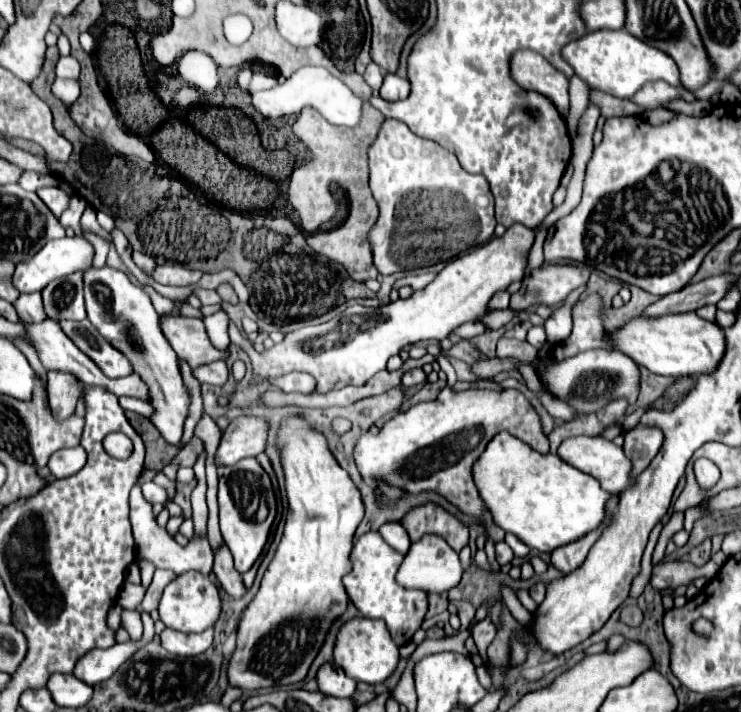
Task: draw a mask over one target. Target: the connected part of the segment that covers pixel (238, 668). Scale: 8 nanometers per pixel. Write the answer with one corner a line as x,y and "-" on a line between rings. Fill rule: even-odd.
296,414
284,416
282,426
276,434
276,448
280,452
280,462
284,470
288,516
276,556
262,578
258,594
246,606
240,620
236,650
228,666
228,680
230,686
238,686
242,690
280,688
302,682
306,678
314,658
324,646
332,622
348,608
350,598
346,594
342,578
352,570
352,538
360,520
364,518
364,504
360,492
350,480
348,472
338,466
322,432
316,432
304,418

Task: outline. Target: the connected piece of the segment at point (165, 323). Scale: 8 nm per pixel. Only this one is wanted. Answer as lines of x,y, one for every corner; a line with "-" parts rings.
160,318
160,328
178,358
188,362
192,368
214,360
226,360
228,356
226,350
220,352
212,348
200,318

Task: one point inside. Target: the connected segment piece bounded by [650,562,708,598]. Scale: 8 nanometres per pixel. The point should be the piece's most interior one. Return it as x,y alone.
665,575

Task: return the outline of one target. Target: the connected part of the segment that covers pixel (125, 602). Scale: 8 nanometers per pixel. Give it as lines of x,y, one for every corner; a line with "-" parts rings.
124,582
117,598
117,604
119,603
124,609
137,609
144,598
145,590
146,588
142,585
127,583
125,593

